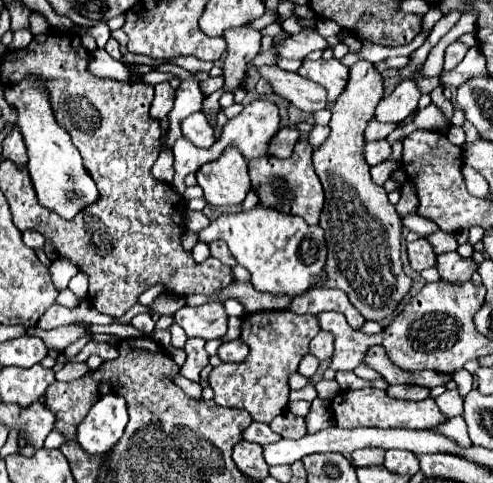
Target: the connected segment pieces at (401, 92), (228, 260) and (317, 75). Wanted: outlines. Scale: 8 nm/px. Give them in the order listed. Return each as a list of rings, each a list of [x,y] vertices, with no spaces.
[[[413,79],[401,81],[391,95],[387,95],[379,107],[375,109],[375,119],[381,123],[399,123],[403,121],[411,111],[417,109],[417,103],[421,99],[421,89]]]
[[[211,241],[209,247],[211,247],[211,255],[217,257],[221,263],[225,263],[225,265],[229,265],[229,267],[235,267],[235,265],[237,265],[235,257],[231,255],[229,247],[227,247],[223,241]]]
[[[337,59],[303,61],[303,67],[297,73],[319,83],[321,87],[325,87],[329,103],[335,103],[339,99],[339,95],[345,91],[347,81],[349,81],[349,67],[345,67]]]

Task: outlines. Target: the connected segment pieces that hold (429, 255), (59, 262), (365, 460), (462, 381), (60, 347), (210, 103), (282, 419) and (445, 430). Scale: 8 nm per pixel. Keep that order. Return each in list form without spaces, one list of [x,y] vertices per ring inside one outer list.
[[[417,239],[417,241],[409,243],[407,245],[407,253],[409,253],[411,267],[415,271],[423,271],[427,267],[435,267],[437,265],[437,255],[433,251],[433,245],[427,239]]]
[[[55,259],[53,265],[49,267],[49,271],[51,271],[53,285],[55,285],[59,291],[63,291],[63,289],[67,289],[71,277],[73,277],[79,269],[77,269],[69,259]]]
[[[357,449],[351,459],[353,459],[353,465],[355,467],[365,467],[365,465],[383,465],[383,455],[385,451],[383,449]]]
[[[460,369],[453,374],[453,381],[456,382],[459,394],[462,399],[472,390],[473,376],[466,369]]]
[[[67,325],[67,327],[53,329],[53,331],[31,328],[27,332],[27,335],[41,337],[49,349],[61,353],[61,351],[65,351],[73,341],[77,341],[77,339],[81,339],[81,337],[87,337],[89,333],[87,333],[83,327],[79,327],[79,325]]]
[[[219,89],[219,91],[215,91],[213,95],[205,97],[205,99],[203,99],[203,107],[201,107],[201,111],[203,111],[205,115],[219,113],[219,111],[221,111],[221,107],[219,107],[219,97],[221,97],[223,93],[225,93],[225,89]]]
[[[283,411],[283,413],[277,415],[269,425],[271,425],[271,429],[273,429],[275,433],[279,433],[279,435],[285,437],[285,439],[301,439],[301,437],[307,433],[307,429],[305,429],[305,419],[293,415],[291,411]]]
[[[455,417],[455,419],[447,419],[445,423],[437,425],[435,431],[439,431],[441,435],[453,439],[457,445],[473,445],[467,433],[467,423],[463,417]]]

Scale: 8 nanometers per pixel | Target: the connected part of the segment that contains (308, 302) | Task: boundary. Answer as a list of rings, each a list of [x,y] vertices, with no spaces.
[[[309,289],[295,297],[291,307],[295,313],[321,313],[321,311],[341,311],[353,329],[361,329],[365,323],[363,315],[351,305],[347,295],[339,289]]]

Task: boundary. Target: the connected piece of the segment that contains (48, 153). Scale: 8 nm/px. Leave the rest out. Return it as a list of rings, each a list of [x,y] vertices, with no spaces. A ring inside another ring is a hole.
[[[27,75],[19,85],[5,87],[5,99],[7,103],[13,103],[19,111],[17,127],[27,147],[27,155],[29,155],[27,167],[33,187],[37,191],[39,205],[49,207],[63,219],[73,219],[77,213],[81,213],[85,207],[93,205],[99,199],[99,189],[93,177],[83,167],[83,159],[77,147],[71,143],[71,137],[55,121],[53,107],[49,101],[51,97],[47,93],[45,81],[41,77]]]

